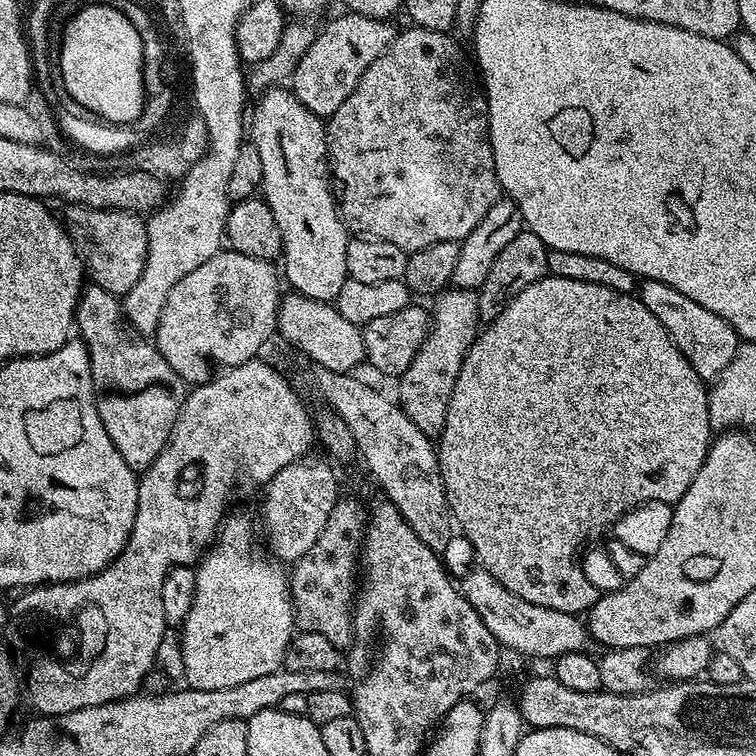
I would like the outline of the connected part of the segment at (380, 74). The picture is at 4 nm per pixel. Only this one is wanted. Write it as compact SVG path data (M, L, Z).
M408 26L405 32L404 29L397 31L382 55L374 58L374 62L364 71L358 86L354 86L346 102L342 102L342 106L338 106L338 110L327 117L328 158L331 175L338 185L340 219L344 221L344 227L349 233L357 237L394 242L394 246L407 253L434 246L434 242L459 242L468 237L470 230L474 230L474 226L478 226L478 222L482 222L490 208L501 199L502 189L494 170L494 154L488 137L488 99L484 97L482 81L469 53L467 56L450 37L448 32L435 32L415 26Z

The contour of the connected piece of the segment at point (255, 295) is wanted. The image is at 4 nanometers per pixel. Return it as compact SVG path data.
M231 250L216 252L214 258L210 258L210 262L202 262L202 266L198 266L198 270L190 270L190 274L186 274L186 278L182 278L182 282L178 282L178 286L174 286L174 290L170 290L170 298L166 298L166 306L162 310L162 318L158 322L154 333L156 349L162 354L162 358L167 362L168 367L174 370L174 374L178 374L185 385L188 386L205 384L206 381L212 379L214 370L216 369L227 370L234 366L242 366L247 360L257 359L257 357L263 353L260 351L263 350L264 343L266 343L271 336L274 336L276 332L276 315L280 309L282 299L280 284L282 288L281 273L273 261L263 260L262 258L250 258L246 254Z

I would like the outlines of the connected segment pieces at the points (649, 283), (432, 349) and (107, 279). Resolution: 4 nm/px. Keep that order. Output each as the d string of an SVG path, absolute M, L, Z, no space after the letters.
M641 279L638 295L640 301L650 310L650 314L654 314L658 322L662 322L666 334L670 334L674 346L678 346L686 362L694 366L694 374L698 374L700 380L717 380L722 370L726 370L726 366L734 362L734 354L740 349L742 341L730 326L730 322L726 322L726 318L718 318L718 314L706 310L706 306L698 306L698 302L686 298L686 294L674 290L674 286L666 286L666 282Z
M449 286L435 297L434 303L436 305L430 308L426 338L418 354L414 354L414 362L410 362L410 366L398 378L398 403L410 422L422 430L422 434L436 438L444 428L454 382L462 370L464 357L481 331L482 321L478 314L478 298L473 289Z
M69 204L63 210L64 229L83 257L91 283L122 298L132 289L134 282L142 278L142 266L146 266L148 226L145 217L135 212L119 212L113 208L85 208L82 204Z

